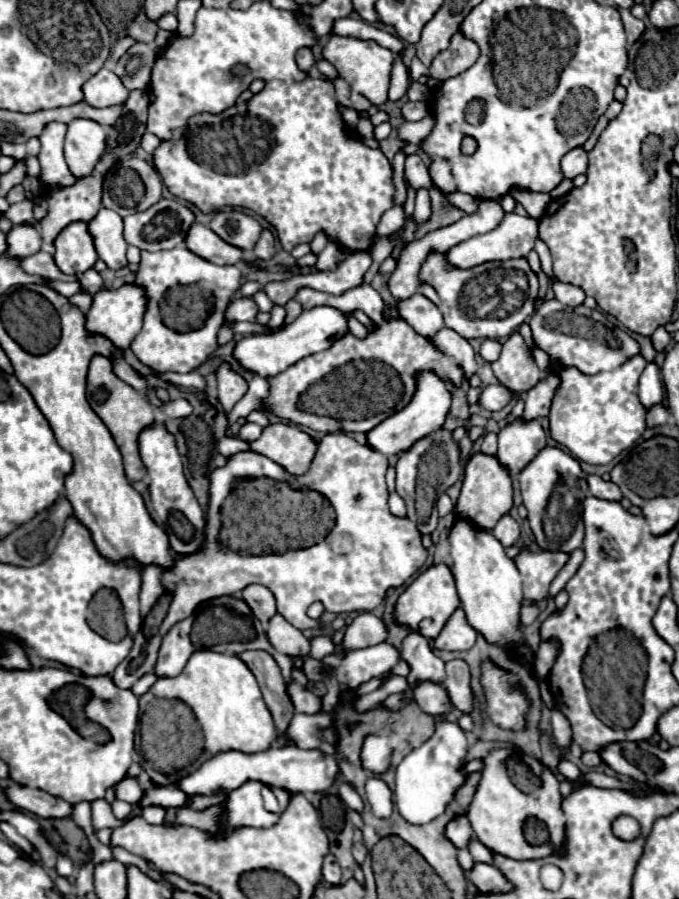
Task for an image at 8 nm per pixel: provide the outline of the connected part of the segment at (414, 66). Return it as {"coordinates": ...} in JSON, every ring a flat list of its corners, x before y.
{"coordinates":[[415,56,411,62,411,65,409,67,409,74,411,81,418,81,418,79,425,75,428,78,431,77,431,74,429,72,429,68,426,67,417,56]]}

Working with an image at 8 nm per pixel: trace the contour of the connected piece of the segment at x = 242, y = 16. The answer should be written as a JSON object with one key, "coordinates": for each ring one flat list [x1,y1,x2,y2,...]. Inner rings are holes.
{"coordinates":[[258,1,246,11,236,9,212,9,200,7,196,13,196,31,192,37,174,37,174,41,160,53,152,67,152,91,156,101,150,105,146,129,160,139,170,139,172,129,184,129,192,115,200,113,222,113,232,107,242,91,254,79,284,79,284,81,302,81,306,73,302,73,294,61,294,55,302,47,314,47,318,37,312,33,308,25,304,25,294,11,276,9,270,1]]}

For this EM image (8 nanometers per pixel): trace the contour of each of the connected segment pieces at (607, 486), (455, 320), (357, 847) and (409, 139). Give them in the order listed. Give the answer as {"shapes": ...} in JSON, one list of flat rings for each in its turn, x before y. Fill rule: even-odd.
{"shapes":[[[588,475,588,485,590,485,590,493,594,497,600,497,600,499,606,499,606,501,620,501,622,499,622,493,620,489,612,483,612,481,602,481,600,477,596,475]],[[432,251,420,269,420,285,430,285,436,289,442,299,440,311,444,315,444,325,460,333,464,339,510,337,534,313,534,303,538,297,538,277,526,259,508,259,502,261,500,267,496,261,492,261,472,269,452,269,452,265,446,265,444,253],[516,275,526,277,526,289,516,285],[506,283,512,283,514,287,506,289]],[[356,829,356,833,354,833,354,849,352,849,352,853,354,853,354,859,362,865,362,861,364,861,364,857,368,855,368,849,366,849,366,845,364,845,364,841,362,841,362,831,358,831]],[[428,115,422,121,416,121,416,123,408,123,406,121,398,129,398,135,406,143,420,143,420,141,424,141,424,137,428,137,428,133,432,133,432,129,434,129,434,117]]]}

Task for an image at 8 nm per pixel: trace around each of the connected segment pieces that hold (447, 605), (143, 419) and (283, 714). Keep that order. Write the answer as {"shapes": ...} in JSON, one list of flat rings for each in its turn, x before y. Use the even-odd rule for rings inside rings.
{"shapes":[[[432,565,430,569,420,573,398,597,394,605,394,621,398,625,408,627,410,631,424,635,426,639,434,639,458,605,460,605,460,599,458,599,450,569,446,565]],[[96,355,90,361,90,369,88,369,88,403,94,409,94,413,104,421,104,425,110,429,122,457,124,457,124,469,126,469,126,477,130,481,142,481,146,477,146,467,140,459,138,453,138,435,150,427,156,417,154,417,154,409,152,405,144,399,144,395,140,395,136,389,132,389,130,385,126,385,124,381,120,381,110,367,108,357]],[[248,651,248,653,236,653,236,657,242,659,246,663,246,667,254,673,254,677,262,689,266,707,272,713,276,729,286,731,286,727,294,715,294,707,286,693,286,679,282,677,280,667,272,659,272,655,266,651]]]}

